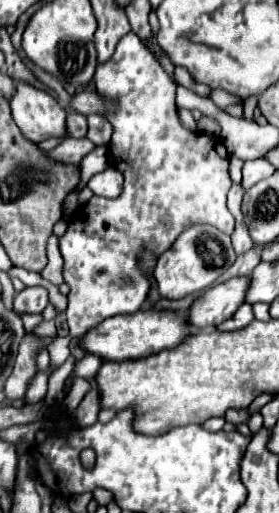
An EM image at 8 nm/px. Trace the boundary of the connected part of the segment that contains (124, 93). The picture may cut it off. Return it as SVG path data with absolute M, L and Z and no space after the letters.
M129 32L127 36L121 38L121 42L117 44L115 48L115 54L97 66L97 72L95 72L95 84L97 84L97 94L107 102L107 114L105 118L111 122L113 126L113 136L111 136L111 142L109 142L109 158L111 158L111 164L115 168L119 168L125 176L125 186L123 186L123 192L121 196L117 196L115 200L107 200L107 198L101 198L101 196L93 196L85 206L79 208L79 212L75 212L69 220L69 228L67 232L59 238L59 248L61 248L61 256L65 260L65 266L63 266L63 282L69 286L69 294L67 294L67 324L71 328L71 336L83 336L83 332L87 332L87 328L95 328L95 324L103 322L105 318L111 318L111 316L117 316L117 314L133 314L137 310L143 308L145 300L147 300L147 294L151 290L151 282L147 280L145 272L141 270L139 266L139 256L147 250L155 256L161 256L165 250L171 248L171 244L177 240L177 236L181 232L185 232L187 228L195 226L195 224L209 224L209 226L215 226L219 228L221 232L225 234L233 234L233 228L235 228L235 218L231 216L229 208L227 208L227 192L231 188L231 178L229 178L229 154L225 150L225 146L221 144L221 140L213 138L213 136L207 136L207 134L199 134L199 132L191 132L187 128L181 128L179 124L179 116L177 116L177 110L175 110L175 88L177 84L173 82L173 78L163 70L163 66L159 64L159 60L141 44L139 36L135 36L133 32Z

